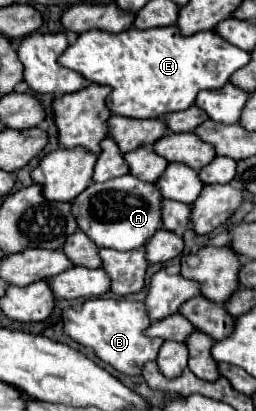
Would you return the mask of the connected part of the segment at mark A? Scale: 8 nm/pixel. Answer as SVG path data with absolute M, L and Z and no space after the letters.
M125 174L103 184L93 182L91 186L87 186L73 200L73 216L77 218L79 228L99 248L127 252L143 248L149 242L149 238L153 238L153 234L163 228L161 202L163 194L157 190L155 184L141 182L139 178L133 178L133 174Z

